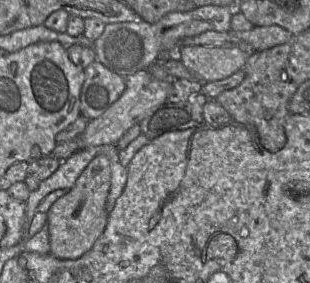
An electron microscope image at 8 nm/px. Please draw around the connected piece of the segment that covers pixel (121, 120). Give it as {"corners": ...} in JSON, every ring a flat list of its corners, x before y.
{"corners":[[141,70,125,78,126,88,101,116,89,120,85,131,81,134,81,149,117,144,122,136,134,125,140,124,151,109,168,101,172,83,156,79,148,70]]}

